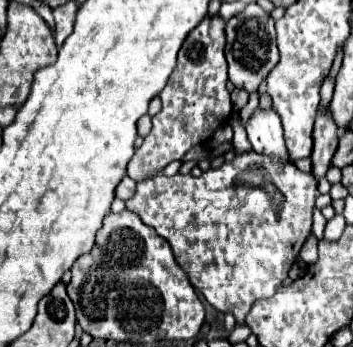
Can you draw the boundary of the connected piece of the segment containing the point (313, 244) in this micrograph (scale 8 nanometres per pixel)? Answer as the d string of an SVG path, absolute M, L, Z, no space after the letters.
M310 234L300 250L300 258L306 262L306 264L314 264L318 260L318 238L314 234Z

